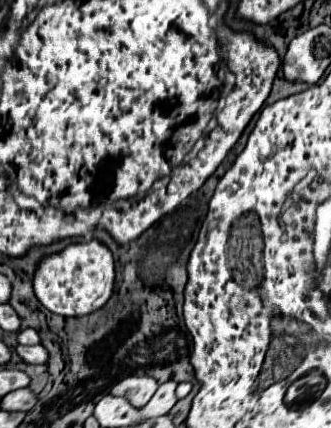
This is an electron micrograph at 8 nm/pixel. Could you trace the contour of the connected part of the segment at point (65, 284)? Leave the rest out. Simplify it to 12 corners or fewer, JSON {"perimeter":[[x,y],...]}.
{"perimeter":[[92,238],[44,256],[32,278],[54,314],[112,296],[114,260]]}

